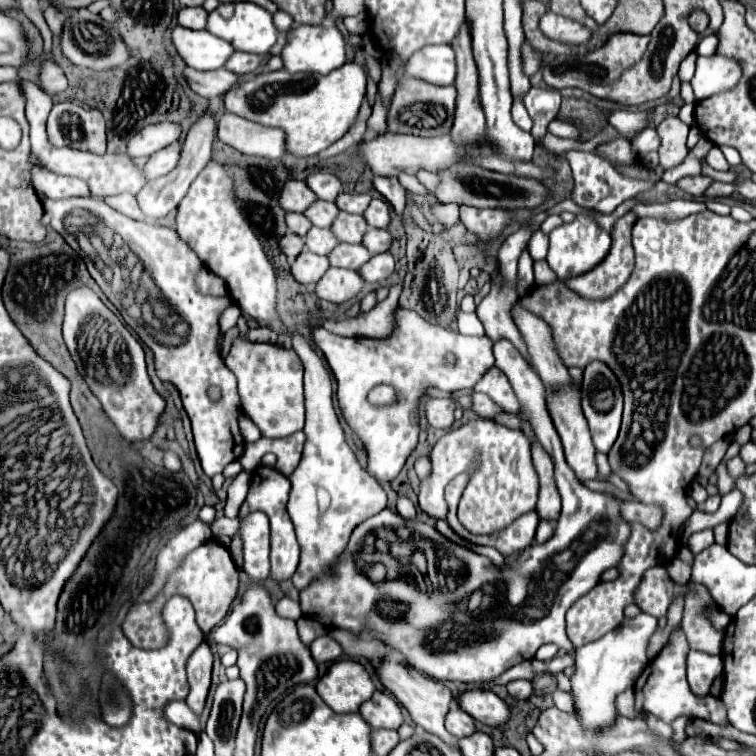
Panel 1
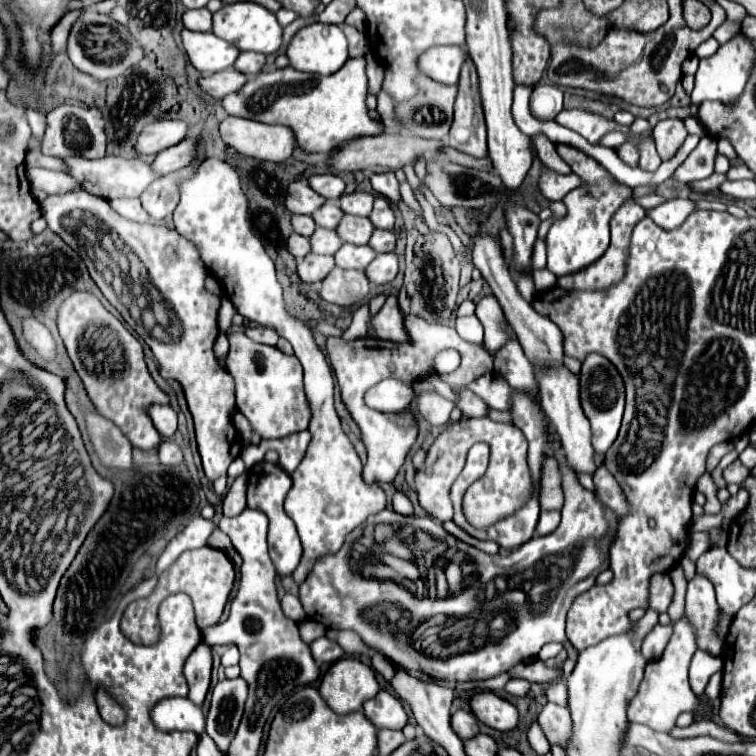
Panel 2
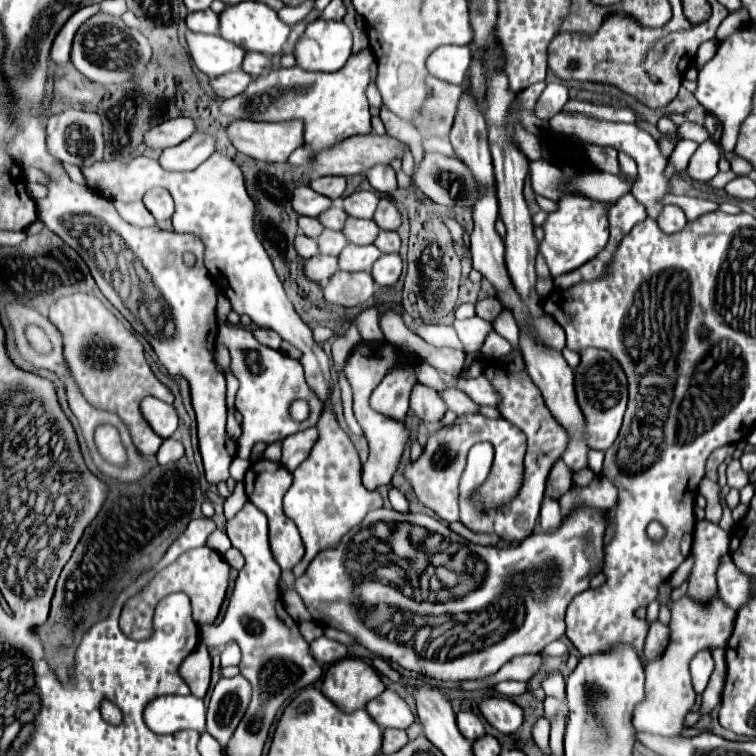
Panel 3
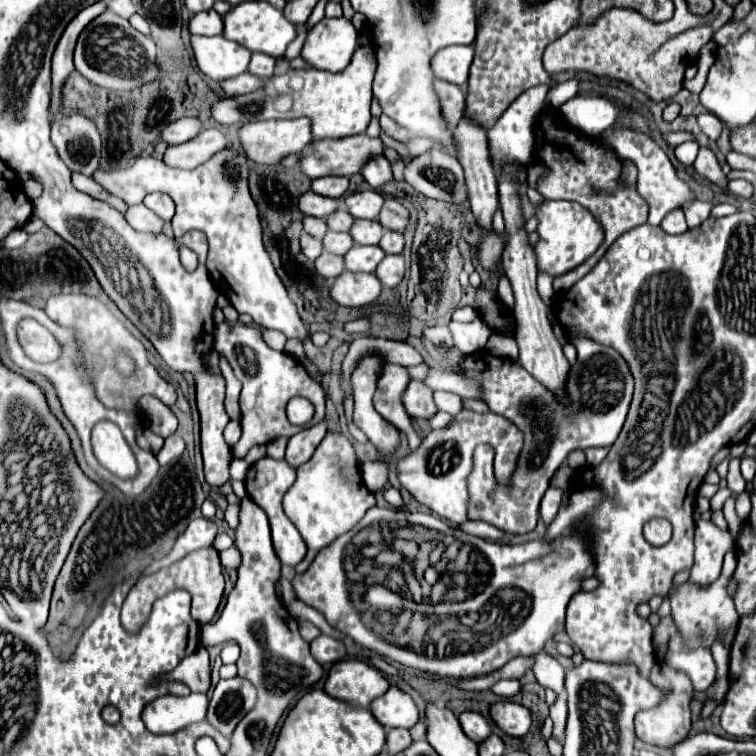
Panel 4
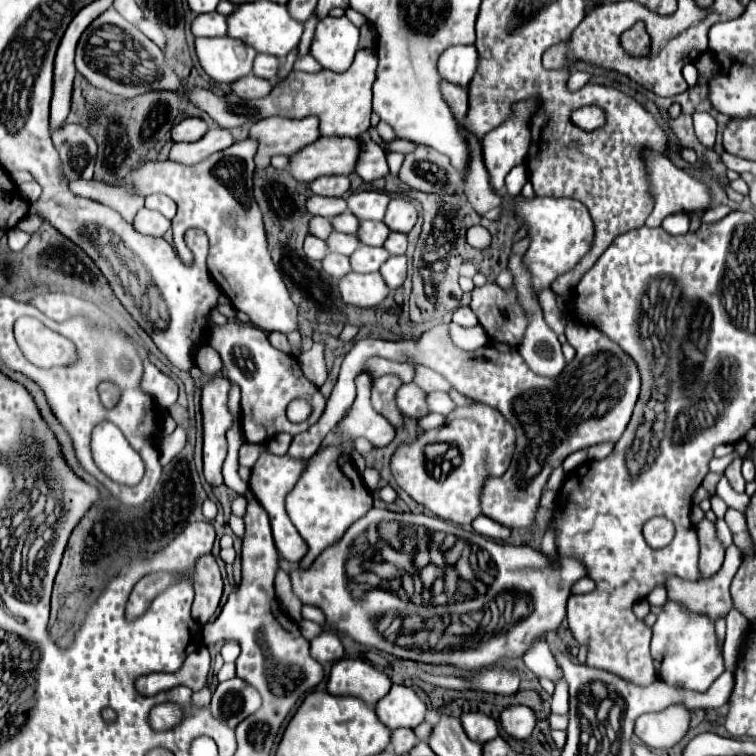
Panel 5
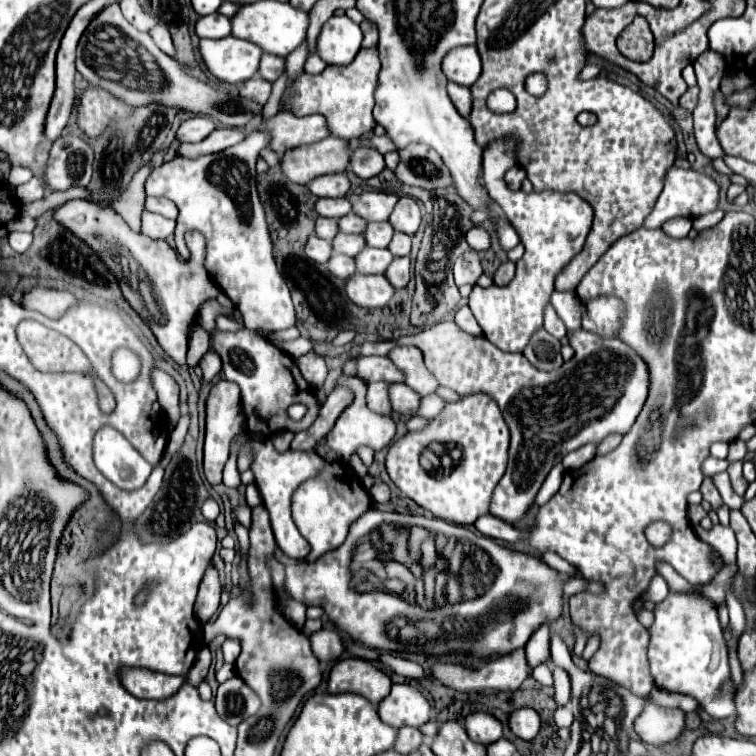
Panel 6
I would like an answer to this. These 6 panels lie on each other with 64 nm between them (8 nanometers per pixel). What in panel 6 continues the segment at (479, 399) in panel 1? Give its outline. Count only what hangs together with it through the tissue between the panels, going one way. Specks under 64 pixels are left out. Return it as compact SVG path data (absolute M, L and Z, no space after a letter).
M428 394L426 398L422 398L420 402L420 408L418 408L418 414L420 416L428 416L428 418L434 418L438 416L446 406L446 400L438 394Z

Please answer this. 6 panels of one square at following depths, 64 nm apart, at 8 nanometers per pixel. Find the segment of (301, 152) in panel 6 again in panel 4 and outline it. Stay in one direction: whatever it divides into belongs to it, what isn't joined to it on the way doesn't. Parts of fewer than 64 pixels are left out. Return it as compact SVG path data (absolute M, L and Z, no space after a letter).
M366 134L320 140L300 158L300 170L308 178L320 176L352 176L358 174L372 156L384 156L384 142Z

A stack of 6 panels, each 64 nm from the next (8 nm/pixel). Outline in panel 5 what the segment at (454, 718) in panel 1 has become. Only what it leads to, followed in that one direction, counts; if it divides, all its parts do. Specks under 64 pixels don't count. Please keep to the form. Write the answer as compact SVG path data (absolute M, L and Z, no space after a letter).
M482 712L462 714L460 720L462 720L462 726L464 726L468 738L478 742L478 744L484 744L484 742L498 736L498 724L490 716L486 716Z

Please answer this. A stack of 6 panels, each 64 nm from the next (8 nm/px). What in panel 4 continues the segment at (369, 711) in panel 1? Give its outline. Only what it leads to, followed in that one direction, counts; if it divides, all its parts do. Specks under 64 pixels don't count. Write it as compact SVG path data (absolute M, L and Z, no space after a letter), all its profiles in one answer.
M390 686L384 696L376 698L370 704L370 712L386 728L412 728L420 718L412 698L396 686Z

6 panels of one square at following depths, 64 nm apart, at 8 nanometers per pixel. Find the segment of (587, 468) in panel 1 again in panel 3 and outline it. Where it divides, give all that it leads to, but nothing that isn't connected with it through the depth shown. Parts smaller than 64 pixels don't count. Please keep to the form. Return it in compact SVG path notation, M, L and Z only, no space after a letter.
M528 330L520 332L520 350L526 362L526 370L532 378L532 382L540 388L542 396L544 396L544 404L550 410L550 414L554 416L554 420L566 430L568 434L568 446L566 452L562 454L562 460L566 462L566 466L572 472L578 472L582 468L588 468L588 444L584 442L584 428L586 428L586 420L582 416L582 410L576 402L576 390L574 390L574 370L566 364L566 360L562 358L560 352L546 348L544 344L540 344L536 340L536 336Z

